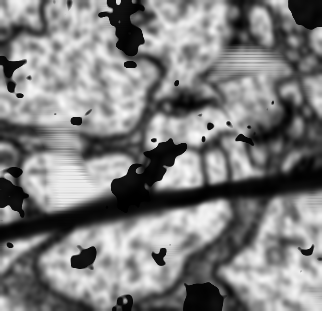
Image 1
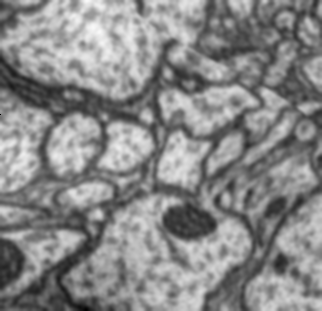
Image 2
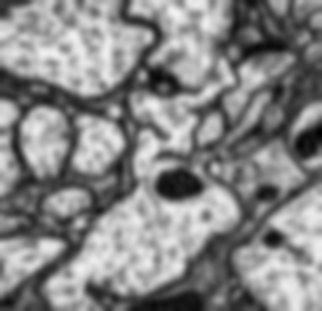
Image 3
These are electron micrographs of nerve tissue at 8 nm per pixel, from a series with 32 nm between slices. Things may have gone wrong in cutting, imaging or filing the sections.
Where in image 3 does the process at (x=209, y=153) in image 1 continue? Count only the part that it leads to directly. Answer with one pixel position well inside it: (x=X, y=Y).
(x=211, y=133)

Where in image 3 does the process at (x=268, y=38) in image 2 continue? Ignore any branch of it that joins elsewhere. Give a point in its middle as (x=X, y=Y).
(x=303, y=36)

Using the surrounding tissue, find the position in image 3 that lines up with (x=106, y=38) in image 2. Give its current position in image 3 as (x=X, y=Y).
(x=83, y=47)

